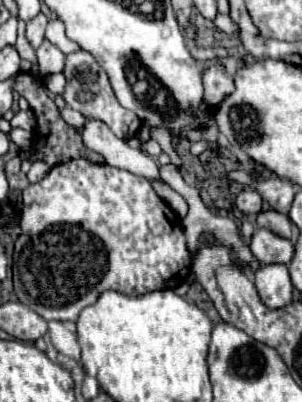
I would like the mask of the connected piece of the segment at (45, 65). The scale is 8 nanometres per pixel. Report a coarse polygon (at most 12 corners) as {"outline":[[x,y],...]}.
{"outline":[[49,40],[37,48],[43,76],[63,72],[65,54]]}

